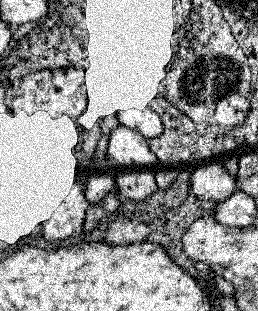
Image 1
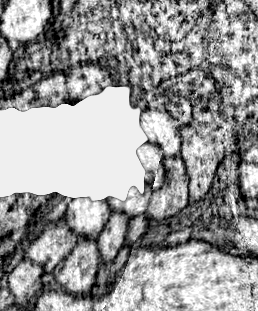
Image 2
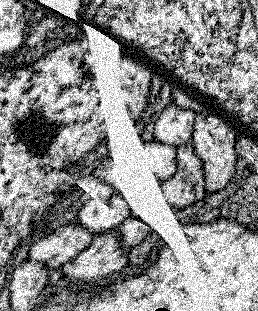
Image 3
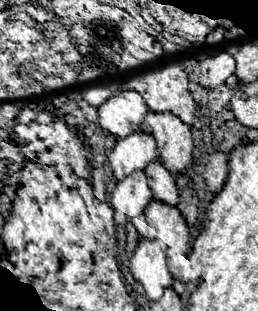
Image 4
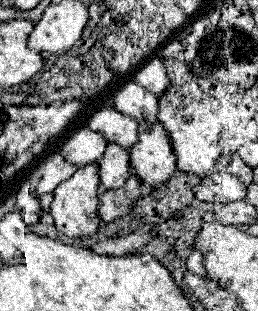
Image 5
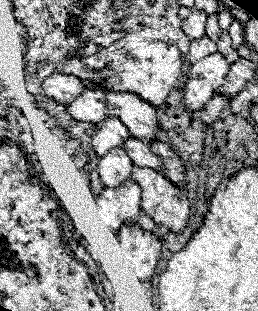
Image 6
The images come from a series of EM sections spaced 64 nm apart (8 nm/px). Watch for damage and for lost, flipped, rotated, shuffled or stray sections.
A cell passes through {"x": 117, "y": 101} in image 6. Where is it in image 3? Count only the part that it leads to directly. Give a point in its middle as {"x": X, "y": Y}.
{"x": 187, "y": 188}

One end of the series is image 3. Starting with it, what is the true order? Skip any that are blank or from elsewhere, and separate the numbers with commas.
3, 2, 4, 1, 5, 6

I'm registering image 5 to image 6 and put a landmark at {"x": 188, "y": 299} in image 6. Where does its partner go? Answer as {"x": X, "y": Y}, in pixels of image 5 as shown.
{"x": 9, "y": 296}

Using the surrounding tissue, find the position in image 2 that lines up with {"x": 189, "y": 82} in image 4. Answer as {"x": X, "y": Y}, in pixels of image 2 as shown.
{"x": 220, "y": 164}

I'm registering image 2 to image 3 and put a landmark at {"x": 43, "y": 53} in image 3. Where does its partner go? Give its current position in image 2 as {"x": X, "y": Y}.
{"x": 32, "y": 84}

